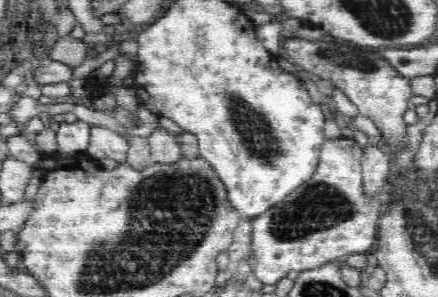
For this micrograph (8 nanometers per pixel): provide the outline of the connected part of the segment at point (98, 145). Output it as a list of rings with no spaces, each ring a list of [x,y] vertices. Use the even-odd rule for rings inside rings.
[[[92,126],[87,150],[96,159],[114,159],[122,164],[127,158],[129,142],[127,137],[109,134],[102,127]]]

